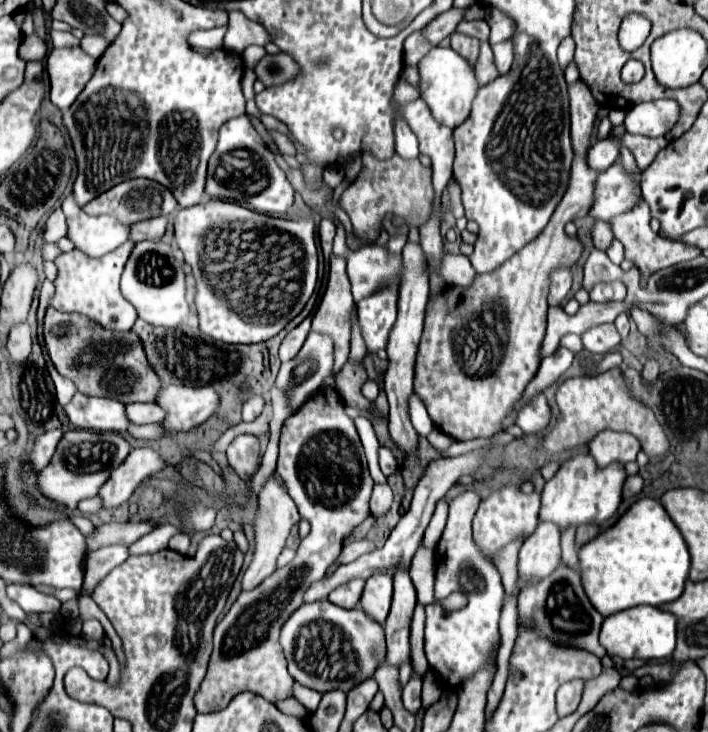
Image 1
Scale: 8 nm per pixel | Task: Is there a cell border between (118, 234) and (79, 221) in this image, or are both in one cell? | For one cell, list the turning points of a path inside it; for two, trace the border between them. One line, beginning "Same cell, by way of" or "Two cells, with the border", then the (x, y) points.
Same cell, by way of (99, 226)

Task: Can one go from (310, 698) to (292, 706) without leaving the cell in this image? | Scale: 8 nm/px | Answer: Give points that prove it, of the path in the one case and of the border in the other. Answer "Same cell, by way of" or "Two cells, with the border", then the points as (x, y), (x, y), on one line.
Two cells, with the border (293, 697), (296, 698), (298, 702), (301, 702), (303, 704), (303, 707), (306, 707), (311, 713)

